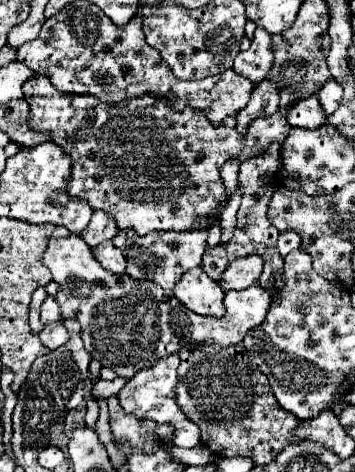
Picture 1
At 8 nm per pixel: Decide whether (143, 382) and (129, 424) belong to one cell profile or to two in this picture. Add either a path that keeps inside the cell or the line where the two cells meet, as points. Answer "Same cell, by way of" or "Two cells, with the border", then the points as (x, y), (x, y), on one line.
Two cells, with the border (117, 395), (120, 406), (128, 414), (134, 414), (139, 419), (153, 420), (159, 425), (171, 426)

